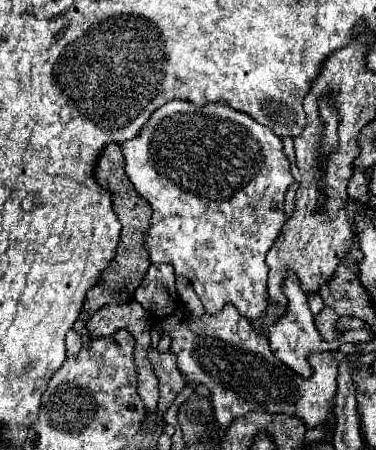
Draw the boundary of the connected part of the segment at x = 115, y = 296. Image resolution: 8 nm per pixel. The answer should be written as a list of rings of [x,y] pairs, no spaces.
[[[110,143],[110,145],[104,147],[104,151],[96,159],[94,177],[98,181],[98,185],[102,185],[106,191],[110,191],[112,209],[114,209],[118,221],[122,223],[122,231],[120,231],[116,257],[108,263],[106,271],[102,271],[98,283],[86,295],[84,309],[88,313],[98,311],[106,303],[128,303],[134,297],[134,291],[140,285],[146,269],[150,267],[150,255],[146,255],[144,241],[146,241],[146,231],[150,227],[150,215],[152,213],[150,213],[150,205],[146,203],[146,199],[142,199],[136,193],[134,185],[124,175],[124,157],[122,157],[122,147],[120,145]]]

